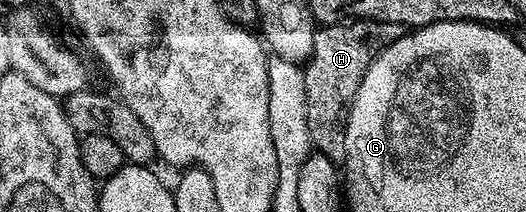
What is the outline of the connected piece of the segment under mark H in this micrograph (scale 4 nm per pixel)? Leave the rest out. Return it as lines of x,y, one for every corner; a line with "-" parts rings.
351,21
331,27
319,26
314,33
314,48
304,64
304,109
311,148
331,159
335,165
346,158
346,118
356,89
379,51
395,43
404,29
395,23

